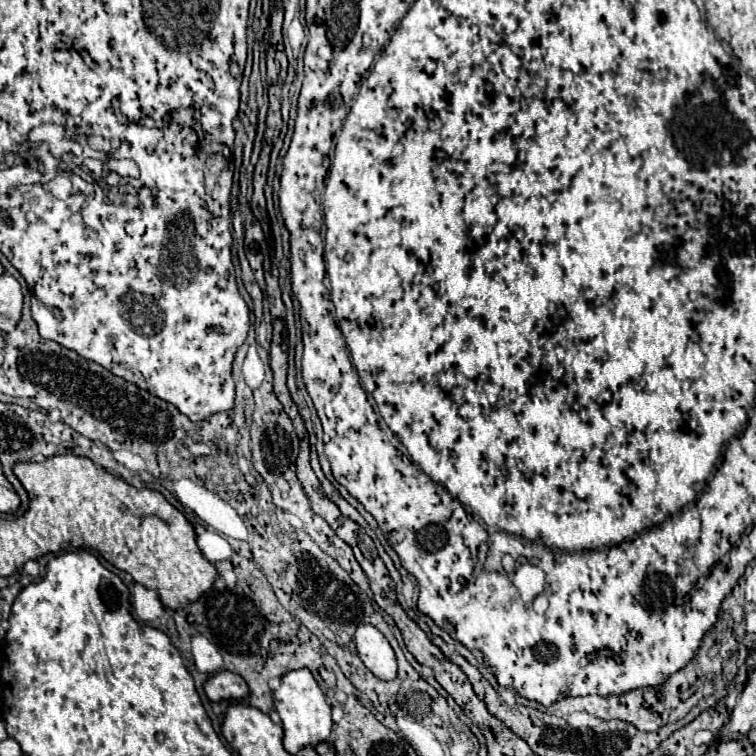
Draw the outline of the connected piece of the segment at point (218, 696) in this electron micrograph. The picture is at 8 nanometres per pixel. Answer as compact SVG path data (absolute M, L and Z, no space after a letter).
M219 671L215 675L211 675L205 683L203 683L205 695L211 701L221 701L221 699L243 699L247 697L249 689L247 683L243 681L241 675L231 673L231 671Z

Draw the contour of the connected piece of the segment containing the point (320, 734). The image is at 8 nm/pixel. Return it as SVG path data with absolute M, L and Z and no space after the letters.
M295 669L281 677L279 689L273 693L275 711L283 723L283 745L289 753L297 753L301 747L315 747L317 743L325 741L331 733L331 707L325 701L323 691L319 689L317 681L313 679L309 669Z

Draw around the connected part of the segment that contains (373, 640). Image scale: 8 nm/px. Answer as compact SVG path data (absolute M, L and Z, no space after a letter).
M359 625L355 629L355 647L365 667L379 679L391 681L397 677L397 661L389 641L373 625Z

